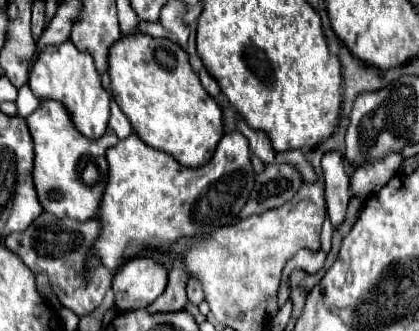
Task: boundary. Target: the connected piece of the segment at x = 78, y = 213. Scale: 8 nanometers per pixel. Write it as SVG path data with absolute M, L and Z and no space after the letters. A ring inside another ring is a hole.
M43 99L39 103L39 107L27 117L27 127L35 143L33 183L43 209L55 213L57 217L71 217L77 221L95 219L95 213L99 211L99 197L103 193L103 185L107 183L105 151L119 139L113 133L105 133L99 139L87 139L79 135L71 125L71 119L67 117L63 105L53 99ZM87 165L95 167L95 181L83 179L83 171L87 169Z

